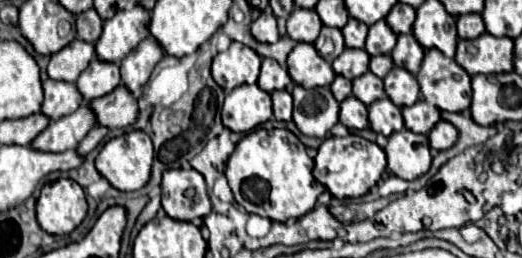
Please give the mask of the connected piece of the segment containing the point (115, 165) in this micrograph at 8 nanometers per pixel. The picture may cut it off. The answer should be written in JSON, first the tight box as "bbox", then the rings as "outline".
{"bbox":[97,130,153,192],"outline":[[[133,130],[127,132],[123,136],[111,138],[99,152],[97,156],[97,170],[101,172],[103,178],[107,178],[107,182],[121,190],[121,192],[133,192],[133,190],[141,190],[151,174],[151,162],[153,162],[153,144],[151,138],[143,132],[143,130]]]}

